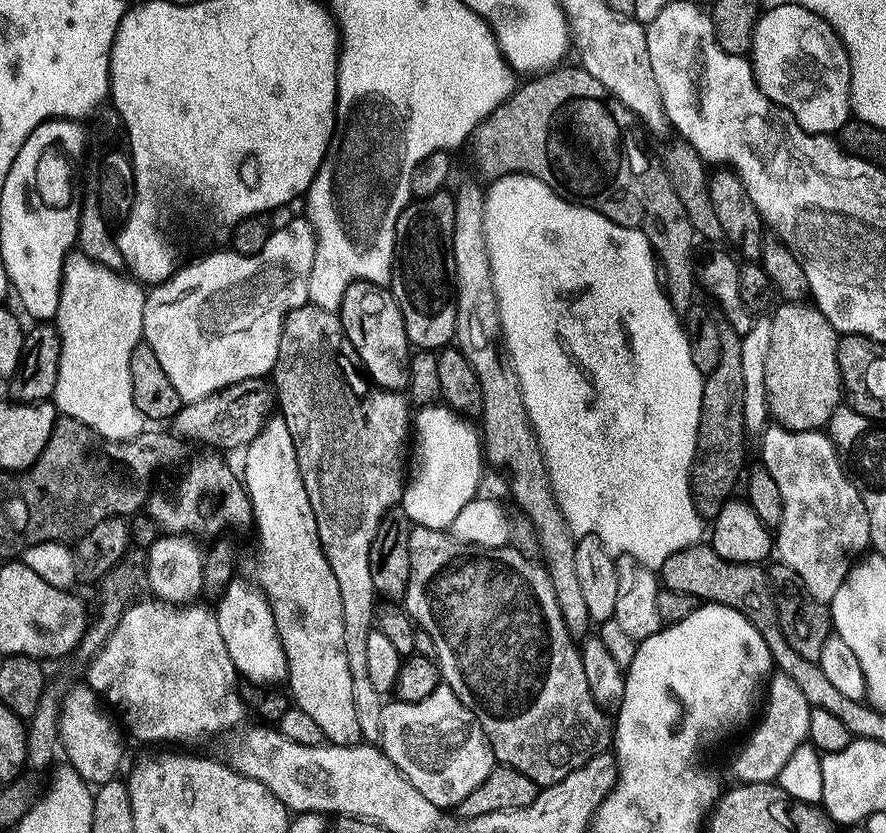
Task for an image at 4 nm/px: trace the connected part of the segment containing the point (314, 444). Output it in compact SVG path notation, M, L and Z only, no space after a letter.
M306 303L294 310L282 326L282 342L278 342L278 358L270 373L274 385L274 400L279 415L283 416L294 438L294 450L306 486L306 498L314 506L314 518L318 522L318 538L338 578L338 590L342 593L342 626L346 662L350 666L350 682L354 689L354 710L358 717L360 735L365 741L379 741L382 730L382 710L386 700L374 690L370 682L366 655L366 638L374 630L374 617L378 605L376 587L370 574L370 548L382 517L401 503L406 483L406 461L410 456L410 429L414 424L414 412L409 397L400 390L385 390L373 386L360 361L356 359L354 346L340 325L336 312L328 312L314 303Z

